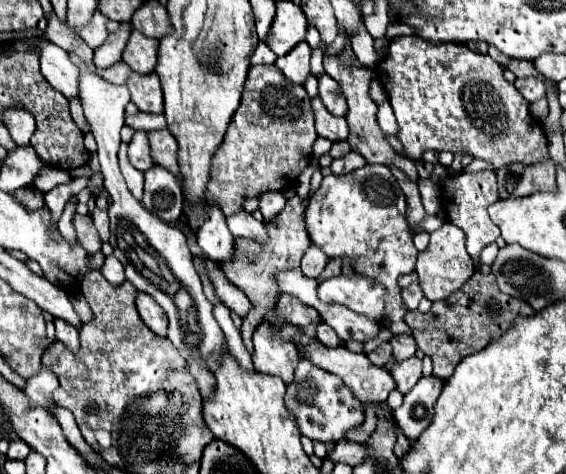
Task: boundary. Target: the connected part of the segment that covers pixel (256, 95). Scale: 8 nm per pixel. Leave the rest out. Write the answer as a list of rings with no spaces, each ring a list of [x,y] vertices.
[[[275,64],[251,66],[241,106],[233,114],[227,134],[213,156],[205,200],[209,204],[217,202],[225,216],[231,216],[241,210],[241,202],[247,196],[295,188],[299,174],[311,160],[315,140],[313,110],[305,88],[289,82]]]

